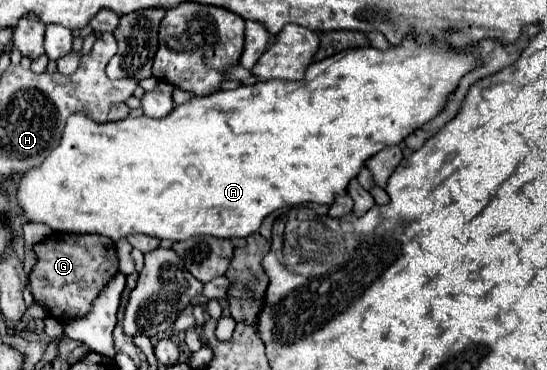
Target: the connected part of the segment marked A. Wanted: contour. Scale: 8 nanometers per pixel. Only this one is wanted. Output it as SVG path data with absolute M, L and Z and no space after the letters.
M406 39L398 47L390 47L386 51L374 49L374 47L358 47L348 49L342 53L336 53L334 57L328 57L324 61L312 62L304 79L300 81L262 81L254 85L240 85L230 91L218 91L206 97L192 97L190 101L176 105L164 119L152 119L146 115L140 117L126 117L122 121L106 121L96 123L92 117L84 113L72 113L66 121L60 145L48 155L40 167L28 169L16 187L16 203L22 209L22 215L28 223L44 223L52 231L62 233L96 233L110 237L112 241L120 241L128 235L152 235L158 239L170 239L170 241L184 241L192 235L212 235L220 239L230 237L248 237L250 233L258 231L262 219L270 215L272 211L280 207L300 205L300 203L324 203L330 205L336 195L346 193L346 187L352 177L358 175L360 167L366 163L368 157L376 155L388 145L398 145L402 139L406 139L412 131L428 123L432 117L436 117L444 109L444 101L452 93L452 89L458 87L458 81L464 73L472 71L476 65L476 59L472 55L462 55L444 47L434 45L418 45L414 39Z

